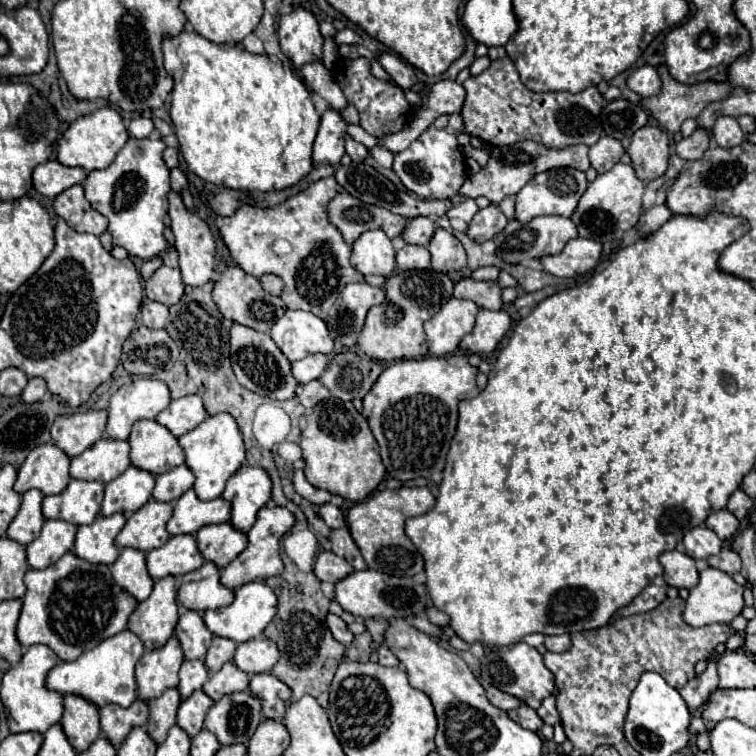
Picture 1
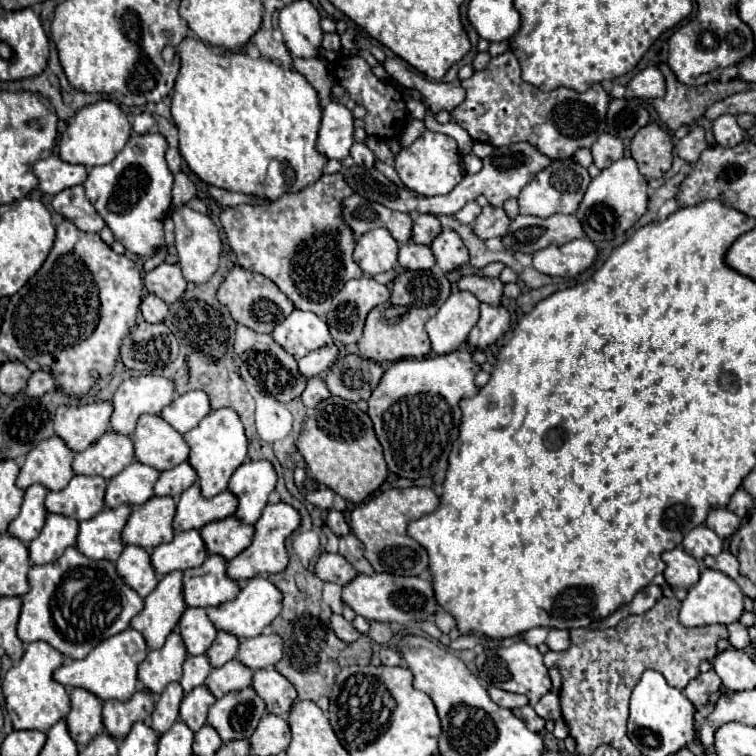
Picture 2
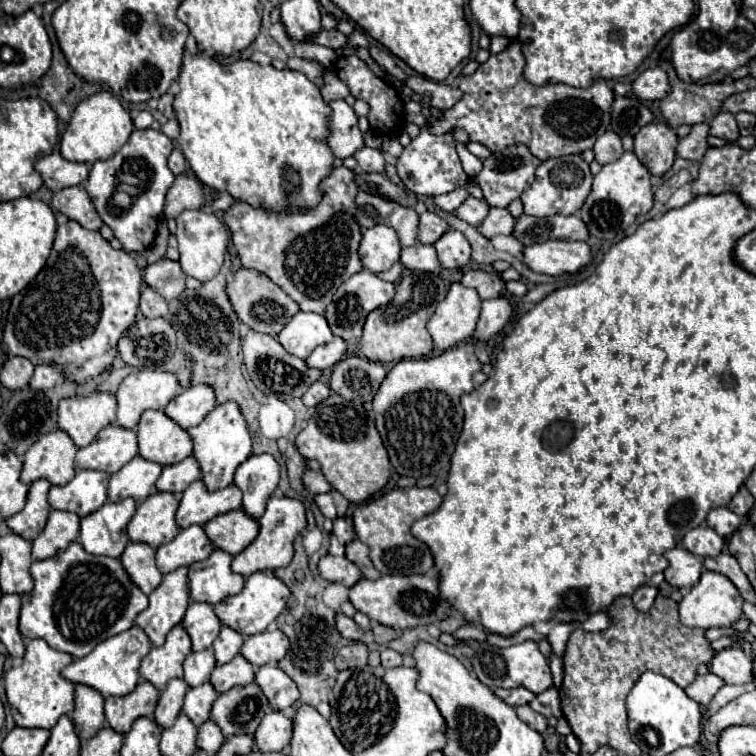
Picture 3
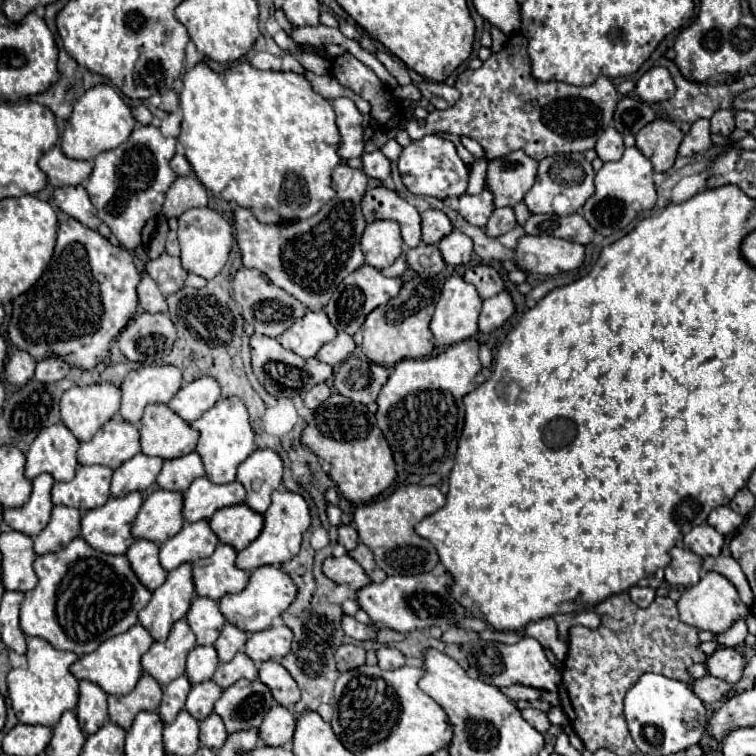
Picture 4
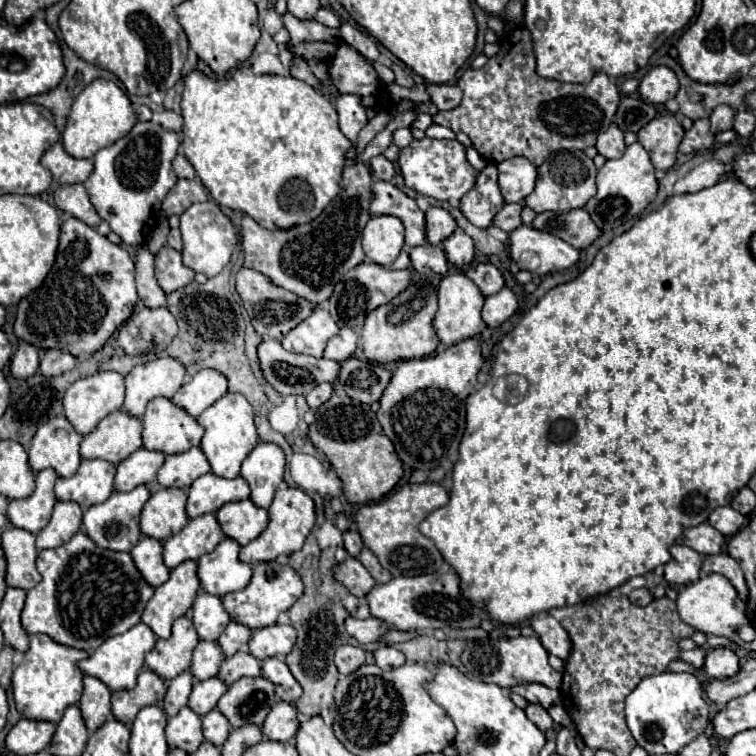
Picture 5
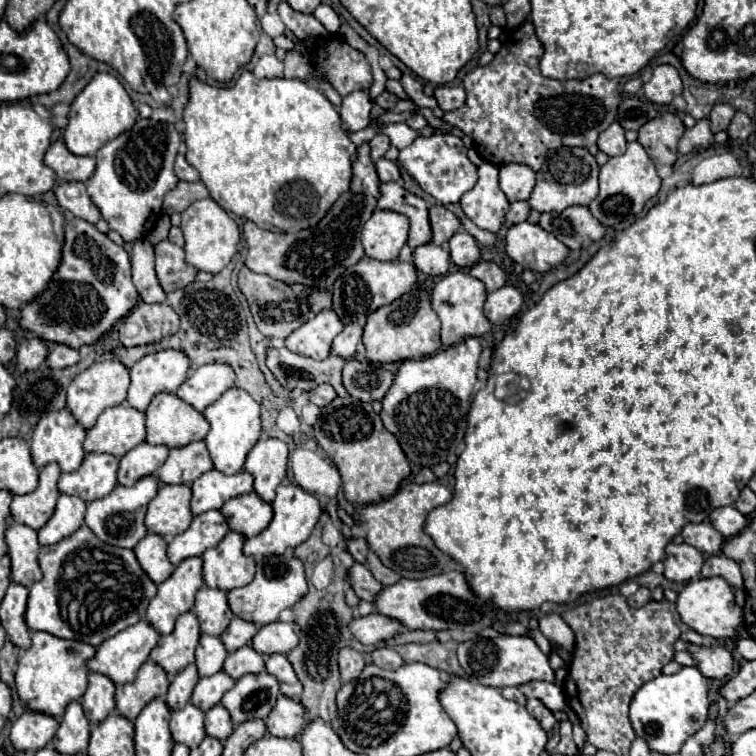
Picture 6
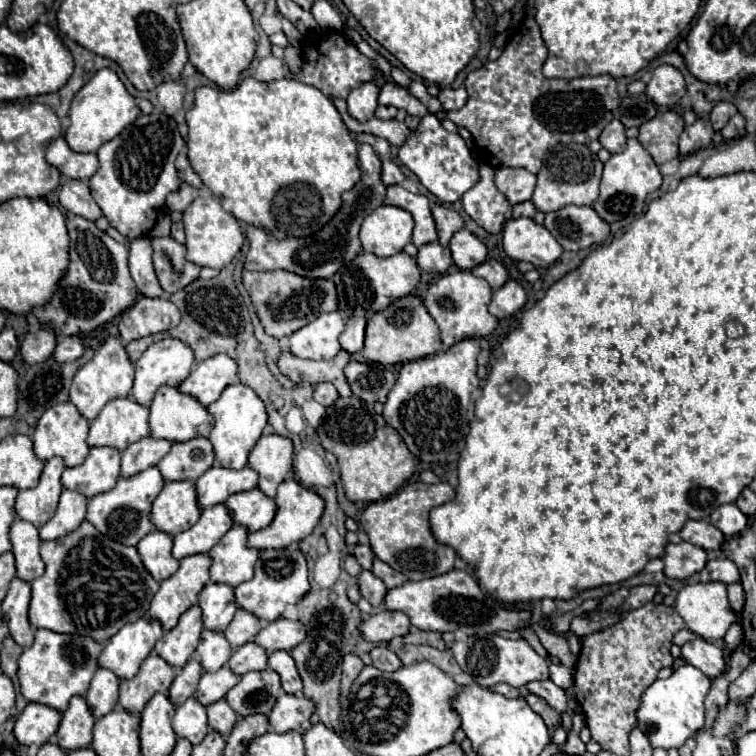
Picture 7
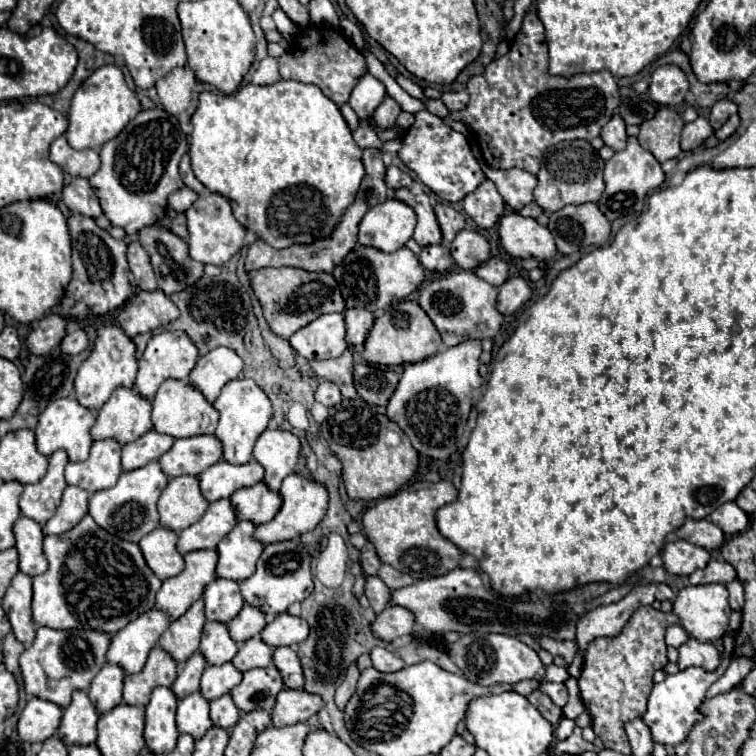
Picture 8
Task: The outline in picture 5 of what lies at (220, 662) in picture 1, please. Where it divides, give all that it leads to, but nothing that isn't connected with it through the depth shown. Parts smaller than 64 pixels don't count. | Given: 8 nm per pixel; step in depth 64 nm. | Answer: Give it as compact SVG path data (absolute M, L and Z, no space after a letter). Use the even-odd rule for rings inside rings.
M230 622L224 630L226 636L220 636L218 638L218 644L222 648L222 654L224 658L230 658L234 656L238 650L244 648L244 644L248 644L250 636L252 636L252 630L250 628L244 628L242 624L236 624L236 622Z

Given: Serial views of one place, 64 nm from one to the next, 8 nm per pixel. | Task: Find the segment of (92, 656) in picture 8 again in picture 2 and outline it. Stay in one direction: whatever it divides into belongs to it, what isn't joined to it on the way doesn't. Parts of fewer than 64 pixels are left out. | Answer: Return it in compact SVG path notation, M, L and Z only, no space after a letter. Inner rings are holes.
M32 642L28 644L22 660L12 666L2 680L2 692L6 700L6 710L12 718L14 730L40 730L48 732L58 720L68 714L68 692L62 684L52 680L52 672L64 662L64 656L56 652L50 644Z

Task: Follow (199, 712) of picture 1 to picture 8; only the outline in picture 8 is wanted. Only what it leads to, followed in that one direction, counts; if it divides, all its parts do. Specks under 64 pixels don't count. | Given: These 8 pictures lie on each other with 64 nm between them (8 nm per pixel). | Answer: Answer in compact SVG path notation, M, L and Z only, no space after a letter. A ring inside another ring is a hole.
M230 662L216 666L216 668L208 666L200 680L200 694L208 702L216 700L216 698L228 694L240 680L242 680L242 674Z

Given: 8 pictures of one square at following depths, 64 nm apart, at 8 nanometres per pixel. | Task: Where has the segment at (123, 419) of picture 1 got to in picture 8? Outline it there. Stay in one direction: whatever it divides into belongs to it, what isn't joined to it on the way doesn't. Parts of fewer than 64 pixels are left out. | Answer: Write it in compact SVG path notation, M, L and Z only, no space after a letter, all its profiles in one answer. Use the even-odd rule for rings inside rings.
M162 332L162 334L156 334L150 338L142 358L138 360L138 376L136 376L136 392L146 398L148 402L154 400L154 394L158 390L158 386L168 380L168 378L174 378L174 380L186 380L190 370L194 368L196 360L198 360L198 350L196 346L192 344L192 340L188 340L188 336L184 336L184 332Z

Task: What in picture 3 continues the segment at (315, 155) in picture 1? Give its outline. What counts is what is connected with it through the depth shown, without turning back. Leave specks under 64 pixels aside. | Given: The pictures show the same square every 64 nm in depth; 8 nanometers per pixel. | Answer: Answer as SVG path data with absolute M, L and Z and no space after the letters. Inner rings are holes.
M344 100L328 102L328 106L332 114L328 120L326 144L336 158L348 158L356 152L356 148L364 146L362 132L358 130L358 116Z

